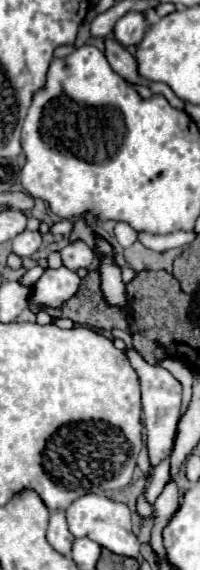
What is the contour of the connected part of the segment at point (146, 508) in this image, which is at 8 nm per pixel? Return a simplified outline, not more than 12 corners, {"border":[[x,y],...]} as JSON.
{"border":[[146,488],[136,500],[142,522],[152,518],[152,504],[146,500]]}

